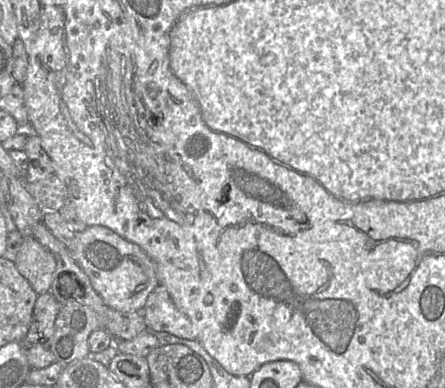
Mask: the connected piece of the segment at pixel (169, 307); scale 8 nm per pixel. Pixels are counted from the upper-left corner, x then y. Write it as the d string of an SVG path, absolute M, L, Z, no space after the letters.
M161 283L149 294L142 314L147 330L196 339L196 330L190 319L176 306L167 288Z

